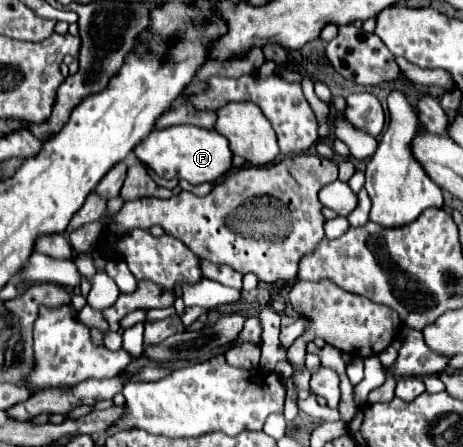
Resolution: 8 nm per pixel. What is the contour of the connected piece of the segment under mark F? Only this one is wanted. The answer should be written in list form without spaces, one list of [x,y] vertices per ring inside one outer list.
[[[175,125],[167,129],[155,129],[133,149],[133,155],[159,177],[177,177],[193,185],[215,181],[231,167],[229,143],[217,131],[207,131],[197,125]]]

